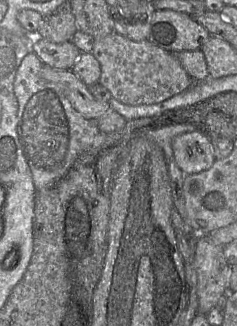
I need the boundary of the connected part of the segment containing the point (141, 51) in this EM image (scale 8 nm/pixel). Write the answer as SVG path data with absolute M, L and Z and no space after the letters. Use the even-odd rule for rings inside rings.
M114 32L96 38L92 54L101 67L99 83L110 91L113 98L127 105L160 103L190 89L195 83L174 54L153 44L150 40L134 41Z

